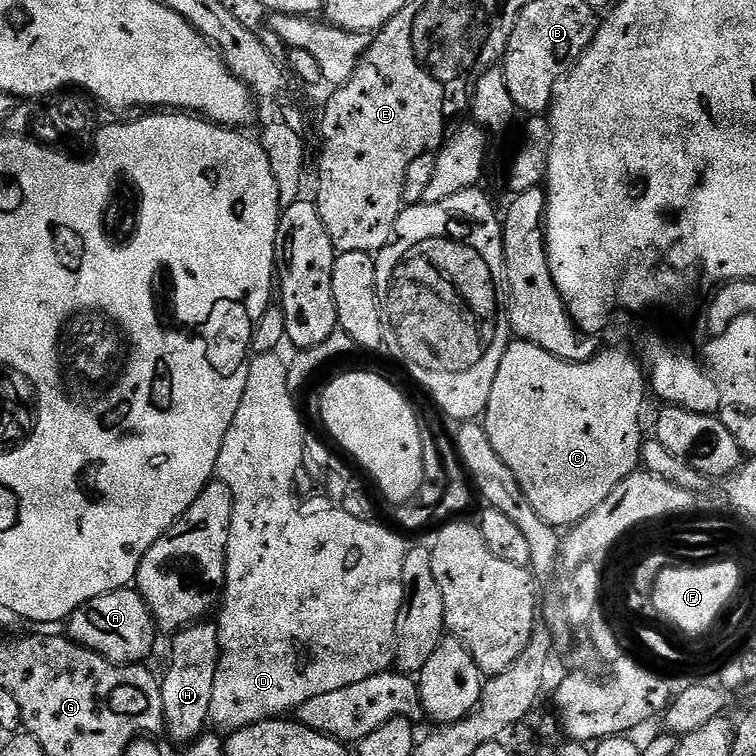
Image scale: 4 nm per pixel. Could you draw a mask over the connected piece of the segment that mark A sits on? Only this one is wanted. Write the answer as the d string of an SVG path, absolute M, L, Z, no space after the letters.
M135 587L119 588L110 594L102 594L83 604L66 621L66 635L75 644L96 652L115 664L138 664L147 661L156 644L158 629L152 612Z

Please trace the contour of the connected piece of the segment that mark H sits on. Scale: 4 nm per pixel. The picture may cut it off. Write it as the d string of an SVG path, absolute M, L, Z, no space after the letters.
M208 623L192 624L171 637L172 657L160 680L164 732L179 746L196 743L210 724L210 694L214 694L214 674L220 661L220 629Z

